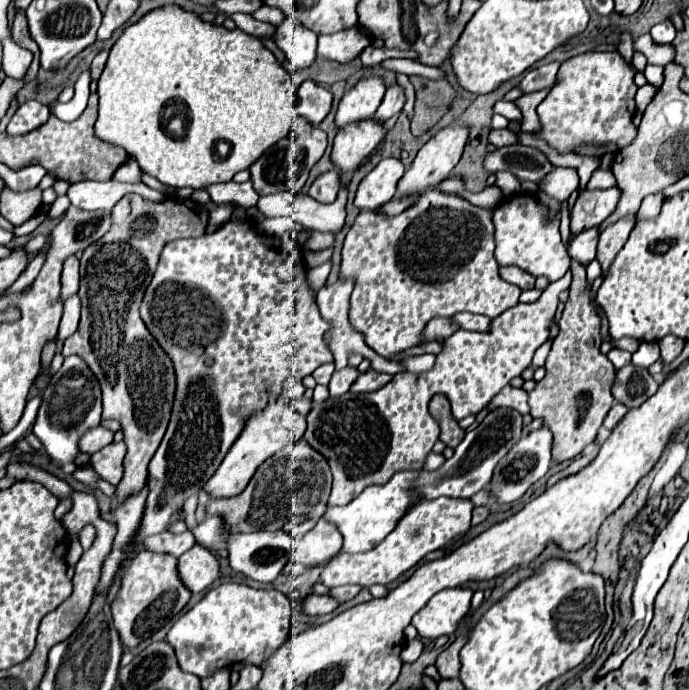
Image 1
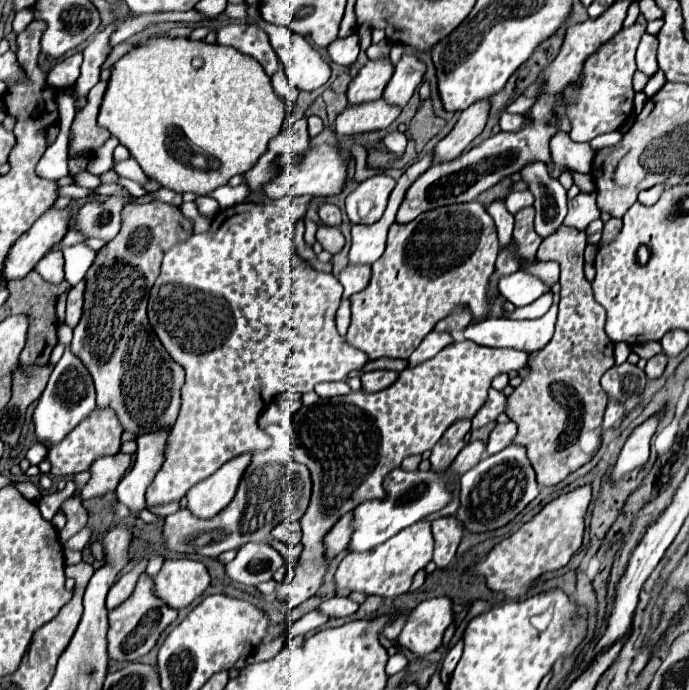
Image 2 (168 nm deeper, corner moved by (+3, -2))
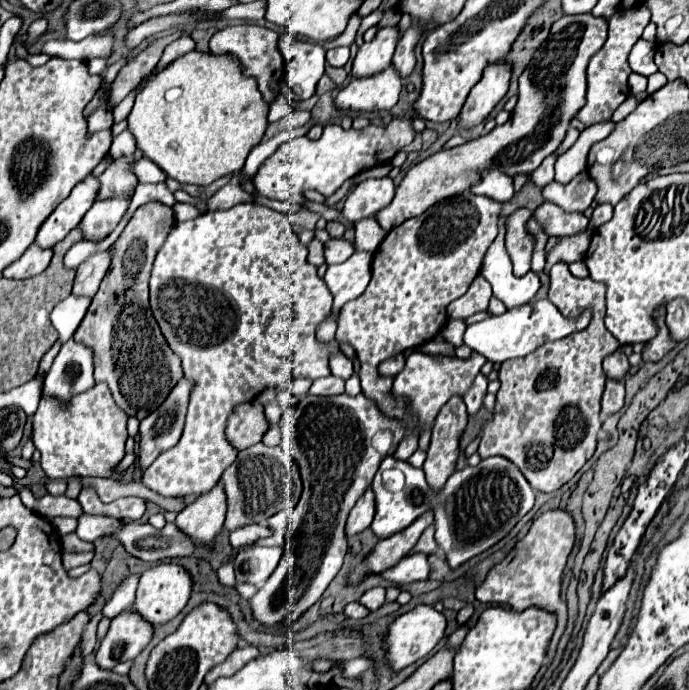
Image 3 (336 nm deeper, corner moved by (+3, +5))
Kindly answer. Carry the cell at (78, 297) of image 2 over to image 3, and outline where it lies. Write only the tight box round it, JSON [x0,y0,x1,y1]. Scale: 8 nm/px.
[73,250,109,298]

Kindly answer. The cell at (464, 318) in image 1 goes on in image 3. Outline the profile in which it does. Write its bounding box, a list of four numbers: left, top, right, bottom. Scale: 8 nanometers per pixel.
[463,298,591,364]

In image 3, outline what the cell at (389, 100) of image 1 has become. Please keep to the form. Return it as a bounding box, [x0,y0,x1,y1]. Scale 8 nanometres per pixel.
[393,24,427,78]

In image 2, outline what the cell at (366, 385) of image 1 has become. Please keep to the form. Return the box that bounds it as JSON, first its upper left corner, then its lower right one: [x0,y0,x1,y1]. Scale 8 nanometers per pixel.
[361,371,399,393]

